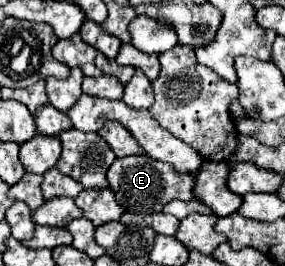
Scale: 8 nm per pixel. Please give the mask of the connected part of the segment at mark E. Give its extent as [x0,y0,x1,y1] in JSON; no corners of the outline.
[108,155,194,213]

